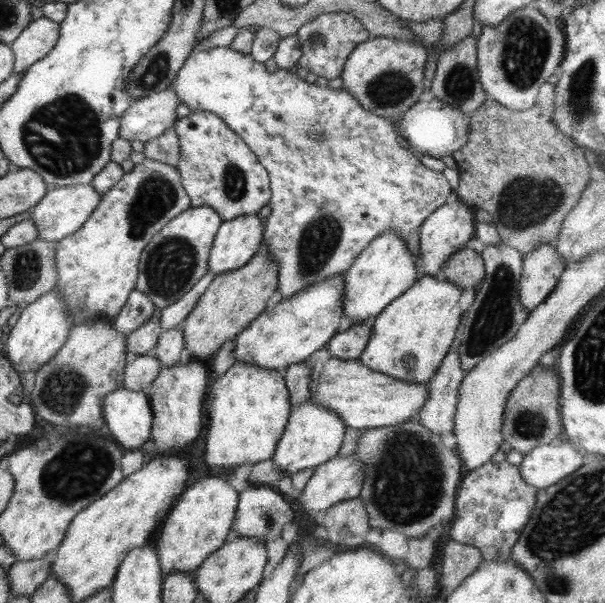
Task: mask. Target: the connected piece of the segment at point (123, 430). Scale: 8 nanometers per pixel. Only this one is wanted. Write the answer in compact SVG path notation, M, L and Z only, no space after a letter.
M118 388L104 398L104 431L125 450L140 448L149 440L153 411L145 392Z

